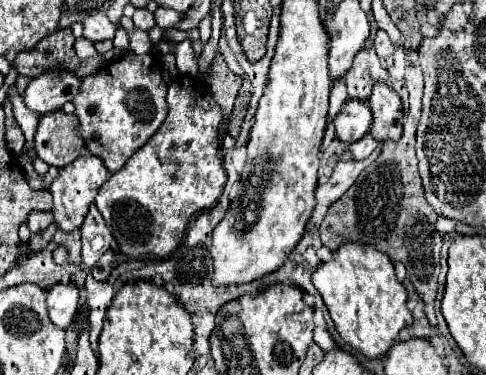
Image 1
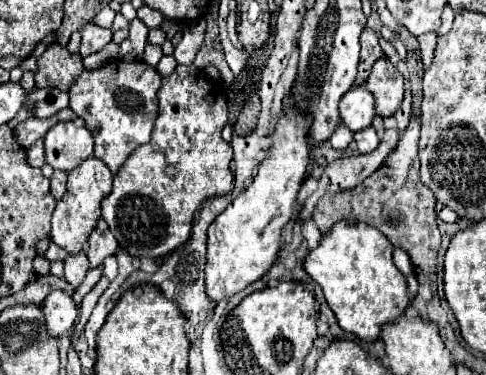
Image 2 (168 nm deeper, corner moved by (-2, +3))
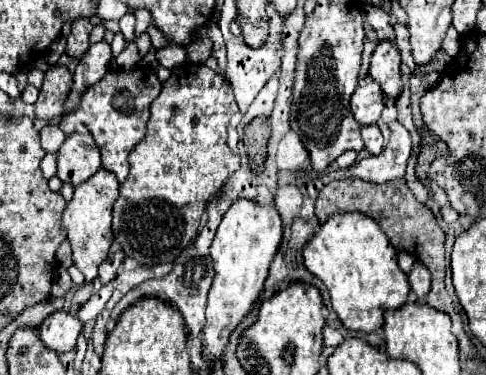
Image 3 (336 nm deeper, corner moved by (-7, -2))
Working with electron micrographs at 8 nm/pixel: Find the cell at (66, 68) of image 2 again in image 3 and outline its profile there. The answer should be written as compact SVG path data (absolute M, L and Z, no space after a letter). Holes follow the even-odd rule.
M51 67L45 73L43 87L39 91L39 99L35 103L35 113L39 119L53 119L63 113L63 103L71 91L71 73L67 67Z

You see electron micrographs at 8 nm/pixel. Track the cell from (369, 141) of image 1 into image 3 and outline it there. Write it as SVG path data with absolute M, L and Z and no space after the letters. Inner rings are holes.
M377 125L361 127L361 135L363 135L363 141L365 141L365 149L371 155L379 155L383 151L383 135L381 135Z

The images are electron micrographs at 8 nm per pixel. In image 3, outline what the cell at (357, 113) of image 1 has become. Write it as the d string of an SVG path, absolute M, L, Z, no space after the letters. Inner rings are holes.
M375 81L361 83L351 97L351 113L361 125L377 123L385 107L385 95Z

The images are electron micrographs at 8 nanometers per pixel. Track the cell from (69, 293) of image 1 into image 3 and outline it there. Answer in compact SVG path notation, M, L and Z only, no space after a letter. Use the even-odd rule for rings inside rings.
M57 311L53 315L49 315L43 325L39 327L39 339L53 351L57 353L65 353L75 349L75 341L77 335L81 333L83 323L65 311Z

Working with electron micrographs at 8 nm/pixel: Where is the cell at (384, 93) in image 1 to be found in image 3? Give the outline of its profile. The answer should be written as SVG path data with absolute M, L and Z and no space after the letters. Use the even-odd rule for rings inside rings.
M383 39L373 55L371 55L371 67L369 67L369 75L381 85L383 93L387 95L387 99L397 99L397 95L401 93L401 55L395 43Z

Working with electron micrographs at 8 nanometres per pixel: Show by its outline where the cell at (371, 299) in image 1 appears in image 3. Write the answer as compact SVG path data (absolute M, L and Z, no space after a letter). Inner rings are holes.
M359 211L331 215L303 247L303 261L305 267L327 285L335 313L351 331L371 333L381 329L383 313L401 307L411 291L385 231Z

